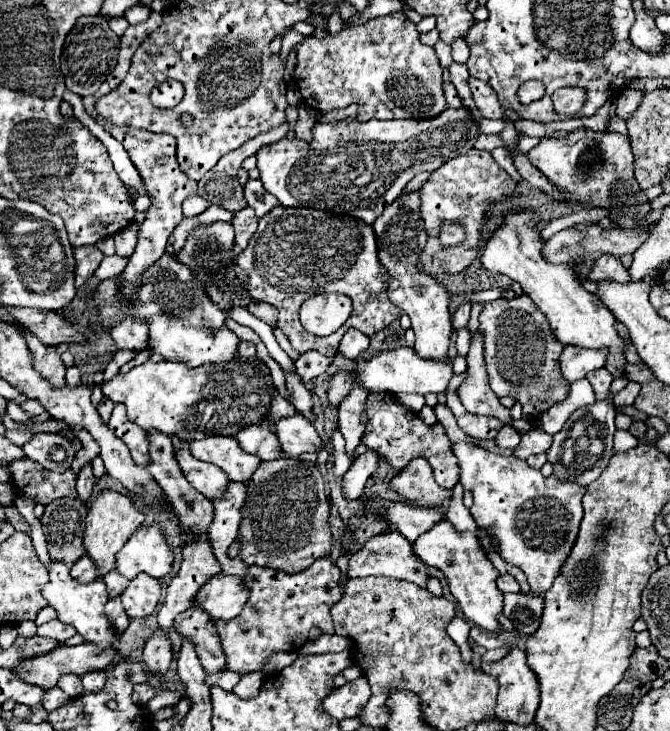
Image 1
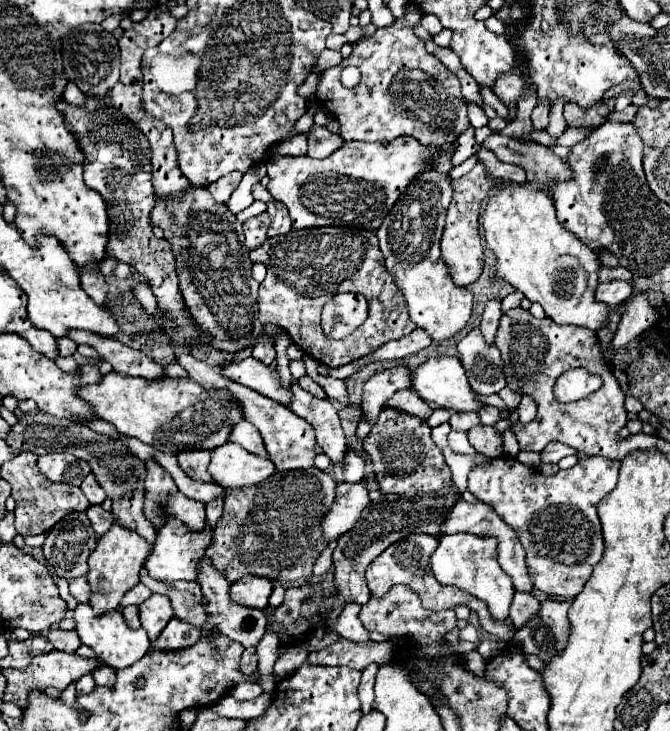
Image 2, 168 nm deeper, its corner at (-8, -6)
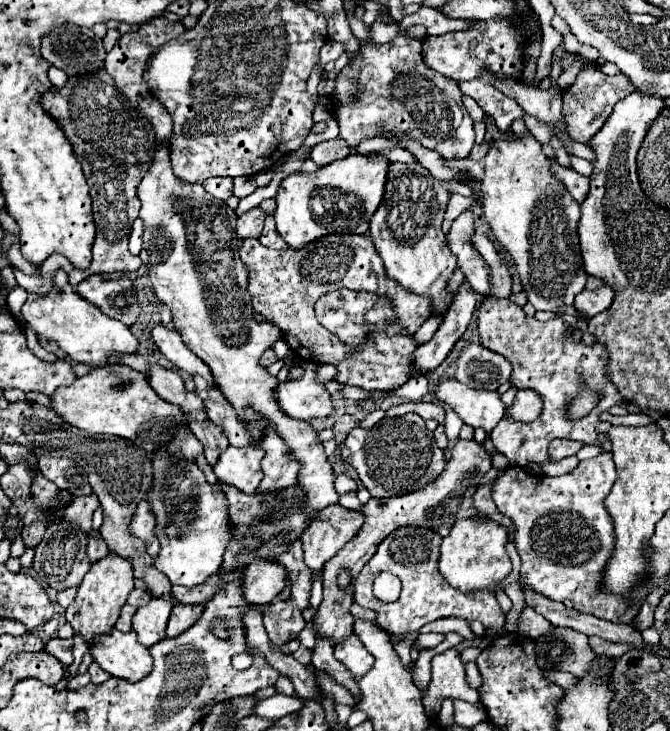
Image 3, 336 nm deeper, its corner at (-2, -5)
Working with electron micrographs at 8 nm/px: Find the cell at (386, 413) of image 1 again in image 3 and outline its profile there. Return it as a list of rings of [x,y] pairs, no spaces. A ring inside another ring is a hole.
[[[419,414],[383,418],[371,428],[353,428],[343,442],[341,458],[357,470],[359,480],[375,498],[393,498],[419,490],[445,468],[445,452],[441,452]]]

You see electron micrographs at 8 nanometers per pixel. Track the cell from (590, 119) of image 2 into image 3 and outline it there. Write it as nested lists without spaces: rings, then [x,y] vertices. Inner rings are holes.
[[[585,66],[575,84],[569,86],[565,92],[563,92],[563,114],[565,114],[565,120],[567,120],[567,130],[569,130],[569,136],[575,140],[575,142],[581,142],[581,144],[591,144],[591,138],[603,128],[605,120],[611,116],[613,112],[613,106],[629,96],[631,92],[635,90],[635,86],[631,84],[631,80],[625,76],[625,74],[617,74],[617,76],[605,76],[601,70],[597,70],[595,66]]]

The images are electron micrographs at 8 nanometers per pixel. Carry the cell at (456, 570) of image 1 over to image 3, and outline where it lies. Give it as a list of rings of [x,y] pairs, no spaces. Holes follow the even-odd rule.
[[[491,518],[459,520],[451,528],[451,534],[443,538],[439,572],[453,588],[459,588],[461,592],[479,588],[497,590],[501,588],[501,580],[505,580],[507,574],[511,572],[511,560],[505,550],[507,540],[509,540],[507,528]]]

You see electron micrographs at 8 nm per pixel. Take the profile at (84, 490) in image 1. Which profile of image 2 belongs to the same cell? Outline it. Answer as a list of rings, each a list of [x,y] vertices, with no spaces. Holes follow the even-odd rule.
[[[93,505],[93,507],[89,507],[85,513],[87,513],[87,517],[91,519],[91,525],[93,525],[93,529],[95,529],[95,533],[97,533],[99,537],[113,525],[113,515],[111,515],[111,511],[105,511],[101,505]]]

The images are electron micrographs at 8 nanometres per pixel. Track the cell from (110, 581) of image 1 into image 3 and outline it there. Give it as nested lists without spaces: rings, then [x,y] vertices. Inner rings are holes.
[[[135,588],[135,590],[129,594],[127,604],[131,604],[131,606],[145,606],[149,600],[151,600],[149,592],[145,592],[145,590],[137,590],[137,588]]]

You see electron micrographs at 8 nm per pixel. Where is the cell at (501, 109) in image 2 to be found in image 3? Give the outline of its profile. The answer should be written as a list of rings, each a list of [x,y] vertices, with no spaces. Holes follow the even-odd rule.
[[[525,116],[525,126],[529,128],[529,132],[541,142],[541,144],[549,144],[553,138],[553,130],[549,128],[549,124],[543,124],[539,118],[533,116]]]

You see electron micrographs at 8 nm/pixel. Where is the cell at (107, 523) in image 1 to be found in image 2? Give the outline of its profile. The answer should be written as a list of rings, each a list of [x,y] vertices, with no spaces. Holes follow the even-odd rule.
[[[113,523],[111,529],[97,539],[97,547],[89,557],[87,573],[87,581],[93,591],[89,605],[97,611],[97,615],[121,607],[121,597],[125,595],[125,591],[139,583],[139,571],[143,567],[145,555],[149,555],[149,547],[151,545],[141,535],[137,535],[137,531],[129,531],[119,523]]]

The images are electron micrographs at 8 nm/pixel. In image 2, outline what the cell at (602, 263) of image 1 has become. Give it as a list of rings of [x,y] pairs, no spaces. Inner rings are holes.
[[[613,279],[607,283],[599,283],[595,291],[595,299],[607,305],[619,305],[633,293],[633,285],[621,279]]]

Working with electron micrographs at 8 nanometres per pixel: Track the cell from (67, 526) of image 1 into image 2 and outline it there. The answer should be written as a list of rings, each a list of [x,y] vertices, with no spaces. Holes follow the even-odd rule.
[[[75,511],[71,515],[65,515],[61,521],[57,521],[47,531],[47,539],[43,543],[45,563],[47,563],[49,571],[59,577],[65,577],[65,579],[83,577],[83,575],[87,575],[87,559],[89,559],[95,543],[97,543],[97,535],[91,527],[89,517],[85,515],[85,511]]]

